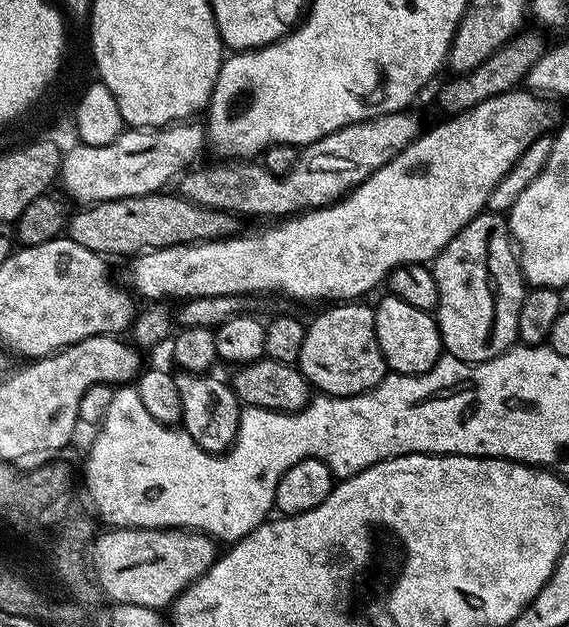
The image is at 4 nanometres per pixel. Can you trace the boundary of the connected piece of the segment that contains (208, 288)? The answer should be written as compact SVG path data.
M514 89L505 91L497 96L491 96L489 100L483 101L463 111L454 114L449 119L450 123L441 123L438 127L433 127L418 135L416 141L407 145L387 165L383 165L371 177L367 177L358 187L354 187L348 195L342 195L340 199L329 204L328 207L315 207L312 211L302 211L296 215L282 218L280 221L273 221L270 227L261 227L258 231L245 231L230 235L228 239L208 239L205 243L180 243L170 247L155 247L151 251L142 251L132 260L129 267L129 283L138 296L145 298L145 301L184 301L198 298L201 295L291 295L295 299L329 299L325 301L357 301L362 298L364 291L369 291L372 287L377 287L386 282L389 272L394 271L401 263L423 263L428 264L437 258L448 243L455 238L458 233L474 219L476 215L482 214L486 210L491 193L495 185L509 170L515 165L515 161L521 154L535 142L540 135L546 134L550 130L549 126L553 123L553 115L549 112L546 100L540 94L528 89Z

